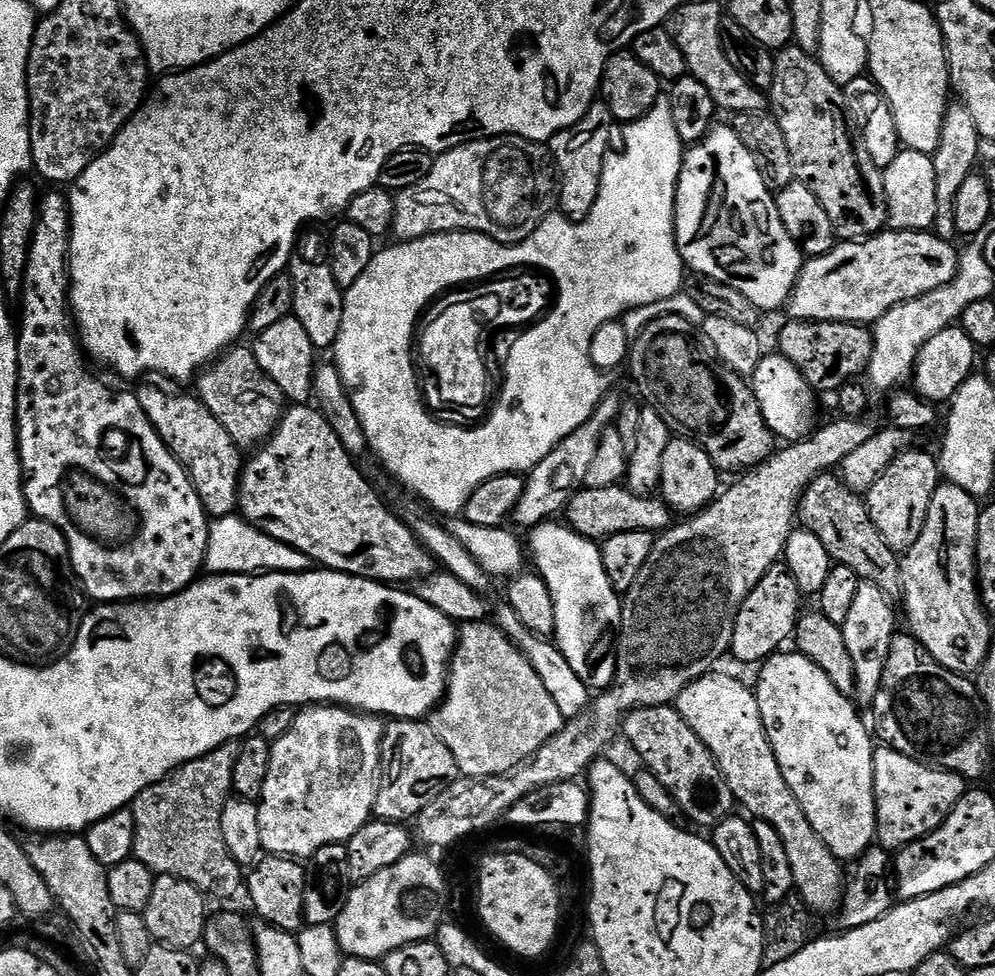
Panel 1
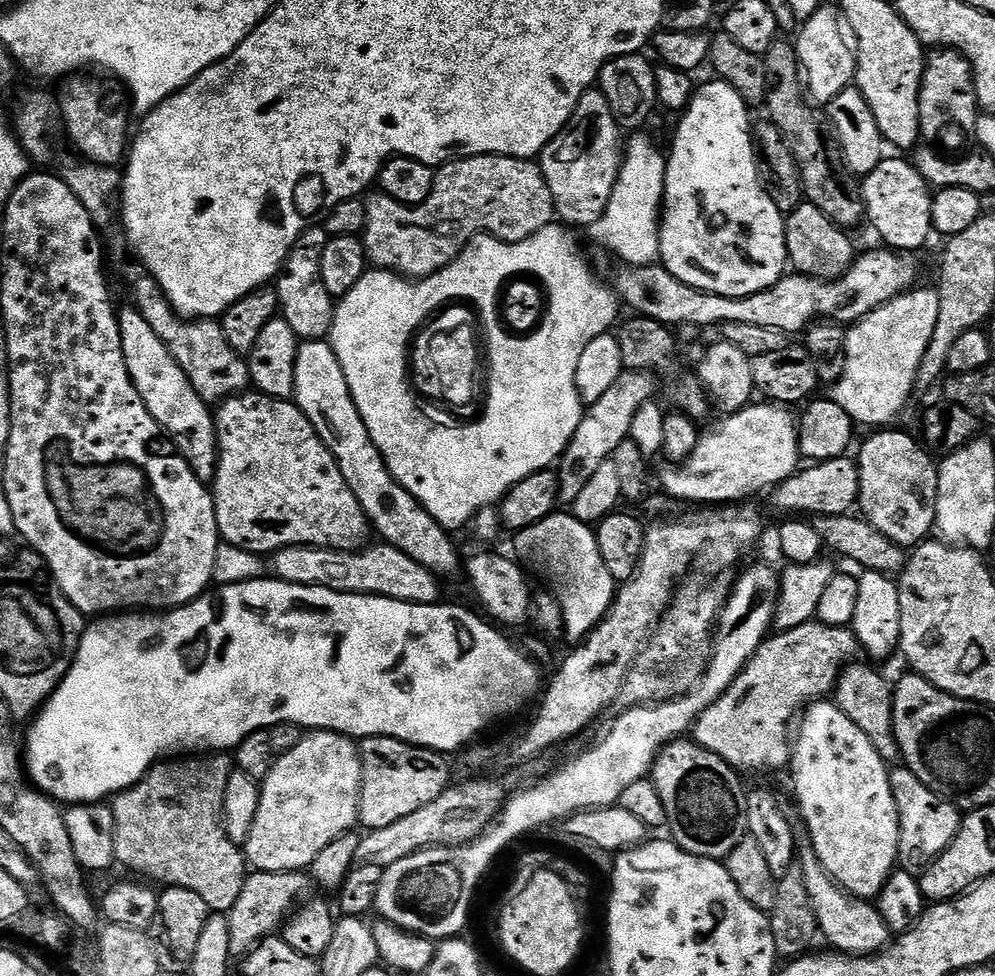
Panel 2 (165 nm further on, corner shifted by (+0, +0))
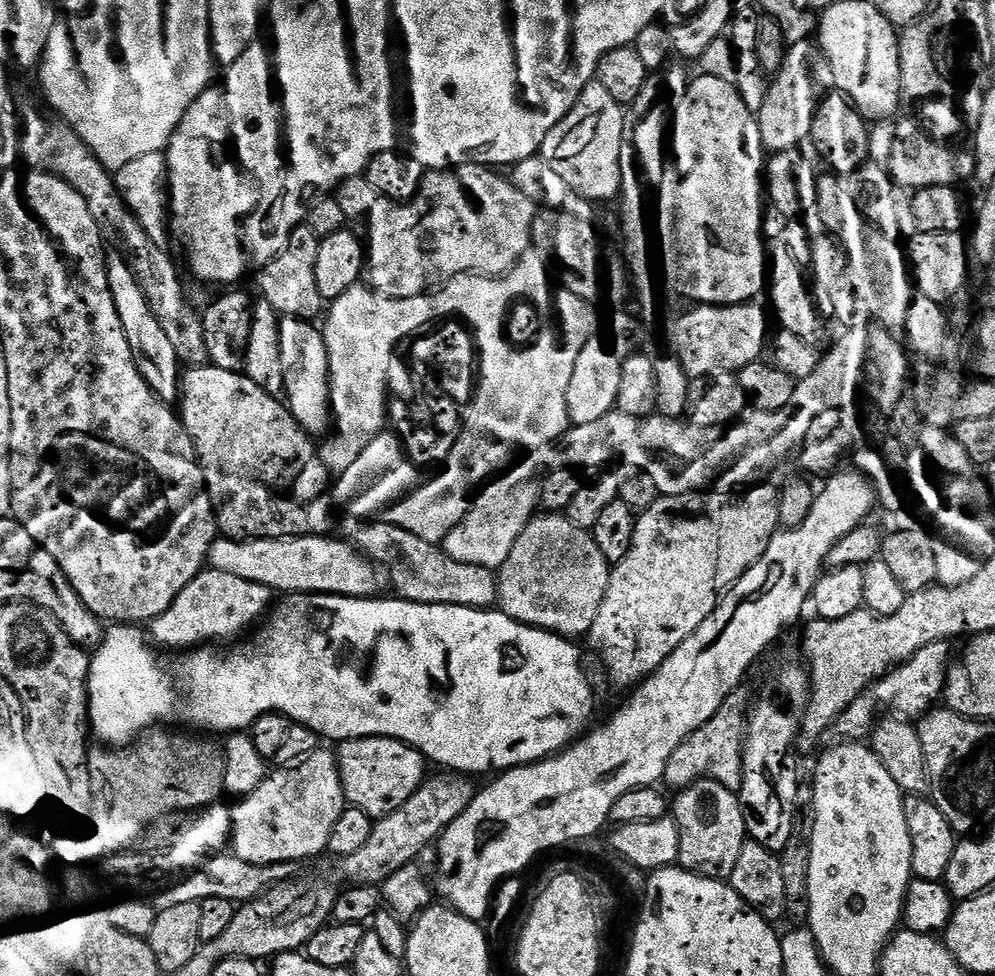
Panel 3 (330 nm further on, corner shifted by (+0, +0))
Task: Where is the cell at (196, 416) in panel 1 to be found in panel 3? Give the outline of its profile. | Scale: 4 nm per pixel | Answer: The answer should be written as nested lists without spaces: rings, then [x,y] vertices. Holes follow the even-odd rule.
[[[112,255],[107,257],[108,285],[114,298],[114,306],[118,310],[118,318],[122,318],[122,330],[126,330],[126,342],[130,342],[130,354],[138,366],[138,374],[146,378],[146,386],[150,386],[150,390],[154,390],[160,400],[169,406],[175,405],[182,396],[180,359],[174,354],[170,337],[162,331],[162,326],[158,326],[158,318],[154,318],[150,310],[146,294],[142,294],[142,286],[138,286],[138,278],[134,278],[123,256]]]

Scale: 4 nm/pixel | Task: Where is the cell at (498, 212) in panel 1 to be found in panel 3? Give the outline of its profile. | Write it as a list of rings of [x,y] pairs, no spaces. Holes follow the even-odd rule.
[[[462,164],[453,167],[451,170],[429,171],[422,182],[420,193],[407,202],[391,200],[382,194],[378,194],[378,190],[374,190],[374,186],[370,186],[370,182],[363,175],[358,175],[344,181],[336,189],[334,195],[338,206],[342,206],[342,214],[345,221],[353,229],[358,230],[359,235],[363,239],[366,249],[367,287],[371,288],[373,292],[377,292],[379,296],[385,296],[391,300],[405,300],[406,298],[414,298],[415,296],[423,296],[431,293],[433,290],[447,284],[455,276],[467,276],[469,274],[473,276],[494,276],[497,278],[505,276],[523,258],[524,253],[532,248],[532,227],[534,226],[534,218],[538,211],[538,205],[535,200],[526,198],[526,194],[522,194],[522,190],[518,190],[518,186],[514,186],[507,175],[499,176],[496,172],[499,171],[493,170],[491,167],[483,164]]]

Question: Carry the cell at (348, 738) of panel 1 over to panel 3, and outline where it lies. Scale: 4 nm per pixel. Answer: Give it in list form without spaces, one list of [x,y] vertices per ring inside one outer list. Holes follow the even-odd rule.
[[[316,751],[310,759],[294,768],[273,771],[264,779],[262,786],[258,786],[258,790],[243,797],[237,803],[240,805],[231,809],[230,848],[235,856],[251,864],[290,864],[308,860],[327,849],[330,830],[334,830],[334,822],[338,822],[344,812],[346,801],[335,755],[324,751]]]

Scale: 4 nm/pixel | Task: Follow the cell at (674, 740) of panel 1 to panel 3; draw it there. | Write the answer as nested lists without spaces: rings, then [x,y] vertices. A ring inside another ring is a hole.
[[[695,780],[688,788],[679,789],[675,796],[670,815],[680,827],[679,867],[711,880],[731,881],[738,854],[742,854],[744,841],[749,839],[739,795],[720,782]]]

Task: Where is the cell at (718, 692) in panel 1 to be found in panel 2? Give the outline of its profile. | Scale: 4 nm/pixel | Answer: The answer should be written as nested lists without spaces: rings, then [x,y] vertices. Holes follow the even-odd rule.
[[[797,835],[796,847],[802,878],[806,878],[806,894],[810,906],[814,910],[819,935],[823,939],[825,936],[832,943],[831,947],[835,951],[843,952],[849,956],[875,956],[876,953],[883,952],[885,948],[889,947],[890,933],[879,907],[867,899],[856,899],[849,896],[825,872],[822,862],[807,835]]]

